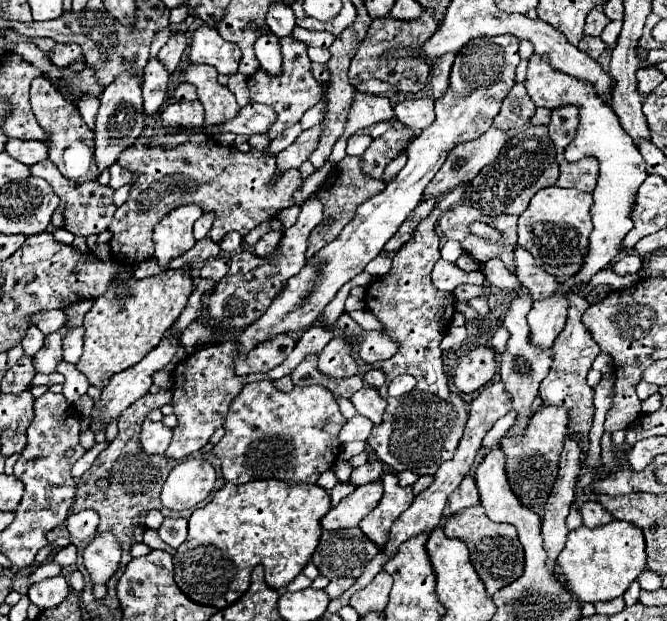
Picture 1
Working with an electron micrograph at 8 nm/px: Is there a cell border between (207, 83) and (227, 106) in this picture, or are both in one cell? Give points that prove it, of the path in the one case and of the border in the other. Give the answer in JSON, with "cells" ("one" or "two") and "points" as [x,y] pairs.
{"cells":"one","points":[[221,92]]}

